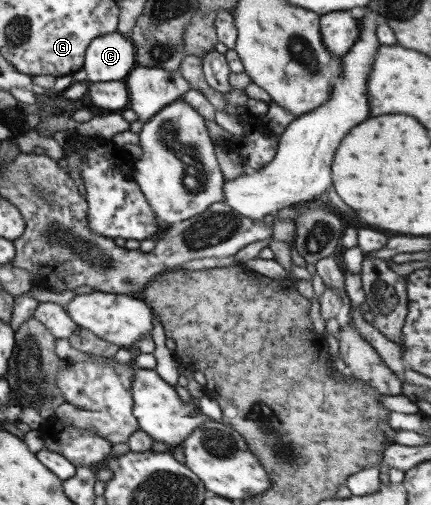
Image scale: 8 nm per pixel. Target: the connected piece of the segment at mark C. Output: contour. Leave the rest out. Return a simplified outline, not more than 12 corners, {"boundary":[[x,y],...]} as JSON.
{"boundary":[[106,33],[87,46],[89,82],[123,81],[135,67],[132,43]]}

